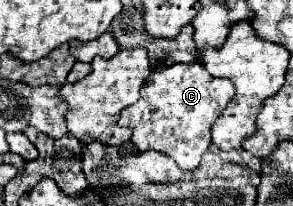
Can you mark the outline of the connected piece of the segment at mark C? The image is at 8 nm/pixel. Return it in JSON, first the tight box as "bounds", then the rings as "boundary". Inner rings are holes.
{"bounds":[118,64,235,170],"boundary":[[[173,64],[173,68],[151,72],[141,86],[137,104],[122,110],[118,125],[131,128],[131,144],[137,150],[157,150],[177,162],[181,170],[193,170],[211,146],[211,126],[233,100],[235,88],[227,78],[209,76],[197,64]],[[135,120],[135,122],[131,122]]]}

